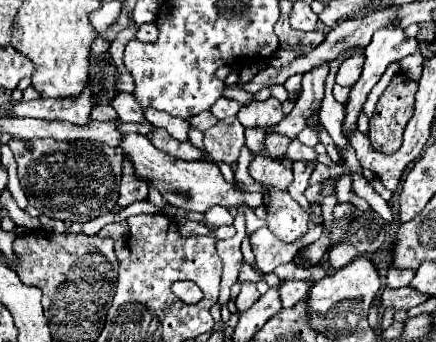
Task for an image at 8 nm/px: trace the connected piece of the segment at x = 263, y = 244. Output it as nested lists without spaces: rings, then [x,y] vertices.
[[[313,202],[311,204],[311,214],[309,214],[309,230],[297,242],[283,242],[269,228],[259,228],[257,232],[253,232],[251,234],[251,248],[253,248],[253,254],[257,258],[259,270],[265,272],[265,274],[269,274],[279,264],[291,262],[293,256],[303,246],[313,244],[323,234],[323,228],[315,222],[317,218],[321,218],[321,204],[319,202]]]

